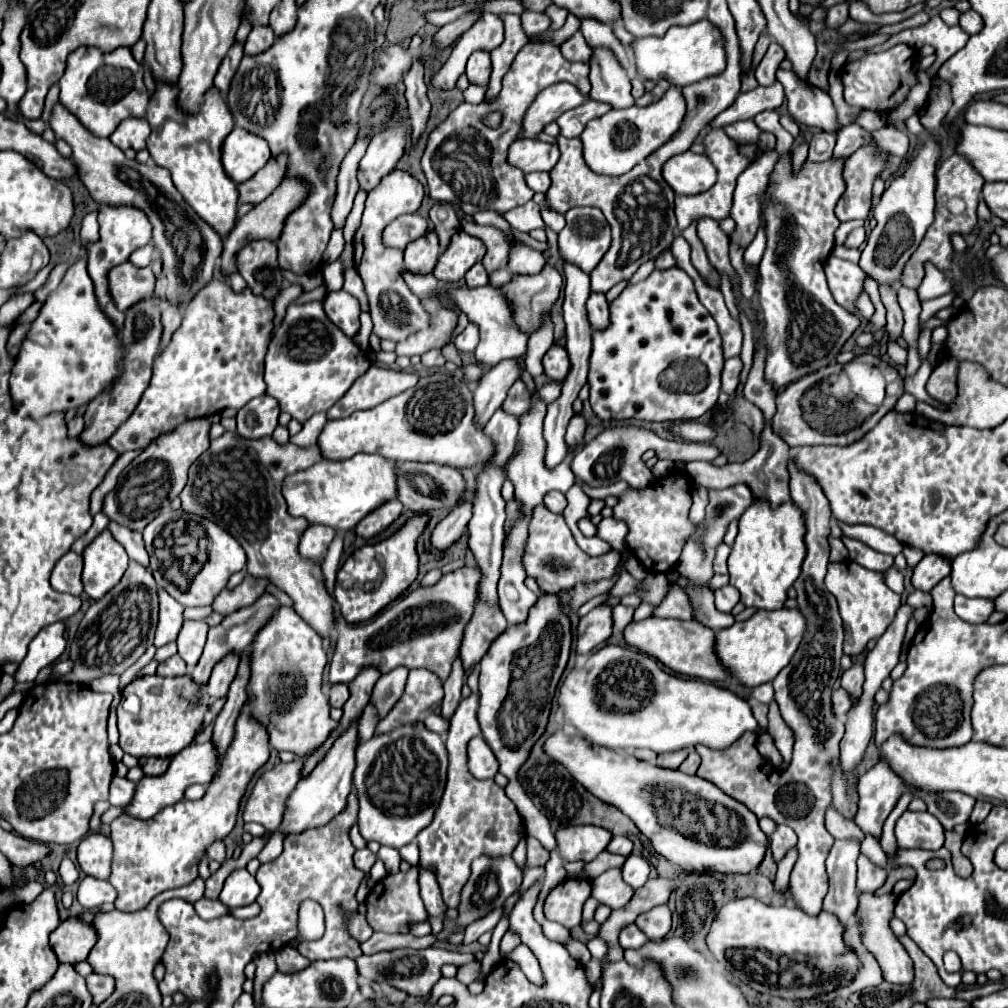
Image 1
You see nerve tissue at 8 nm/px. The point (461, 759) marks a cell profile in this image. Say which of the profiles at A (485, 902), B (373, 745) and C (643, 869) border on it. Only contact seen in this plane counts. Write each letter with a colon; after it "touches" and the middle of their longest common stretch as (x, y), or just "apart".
A: touches (470, 871)
B: touches (443, 788)
C: apart

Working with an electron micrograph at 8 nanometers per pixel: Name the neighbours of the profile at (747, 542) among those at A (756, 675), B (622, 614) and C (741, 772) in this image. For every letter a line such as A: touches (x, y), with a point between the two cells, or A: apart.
A: touches (770, 609)
B: apart
C: touches (803, 538)

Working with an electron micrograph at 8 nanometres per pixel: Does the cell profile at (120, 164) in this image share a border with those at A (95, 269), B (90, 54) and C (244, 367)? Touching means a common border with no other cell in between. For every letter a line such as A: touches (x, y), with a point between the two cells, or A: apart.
A: touches (139, 209)
B: touches (80, 122)
C: touches (196, 293)

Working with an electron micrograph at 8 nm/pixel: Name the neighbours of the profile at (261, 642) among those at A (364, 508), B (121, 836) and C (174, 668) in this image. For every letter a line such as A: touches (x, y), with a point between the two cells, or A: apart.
A: apart
B: touches (260, 724)
C: apart

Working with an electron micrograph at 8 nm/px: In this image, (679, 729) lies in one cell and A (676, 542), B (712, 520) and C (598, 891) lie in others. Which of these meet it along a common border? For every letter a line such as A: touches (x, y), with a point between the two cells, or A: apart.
A: apart
B: apart
C: apart

